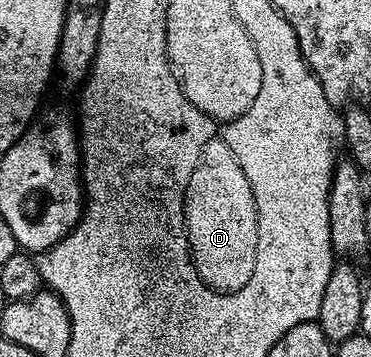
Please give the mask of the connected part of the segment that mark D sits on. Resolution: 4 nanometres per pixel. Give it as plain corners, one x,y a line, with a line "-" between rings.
214,138
203,148
198,168
187,185
183,215
188,249
208,289
235,293
252,279
259,247
259,213
252,185
230,141

